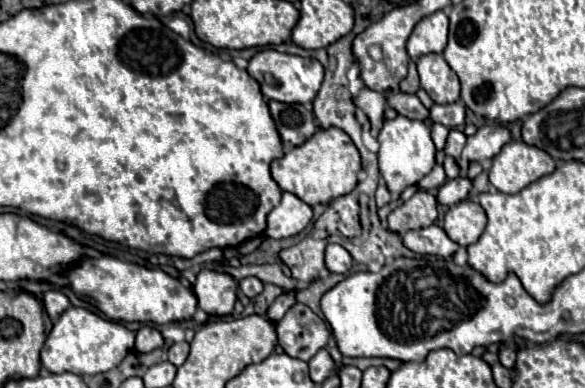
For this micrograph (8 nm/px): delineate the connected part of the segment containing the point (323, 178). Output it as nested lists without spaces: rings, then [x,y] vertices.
[[[340,128],[318,130],[302,146],[292,148],[282,160],[272,162],[272,176],[284,192],[292,192],[302,198],[306,204],[328,204],[330,200],[352,192],[356,186],[356,176],[360,172],[360,154],[352,138]]]

